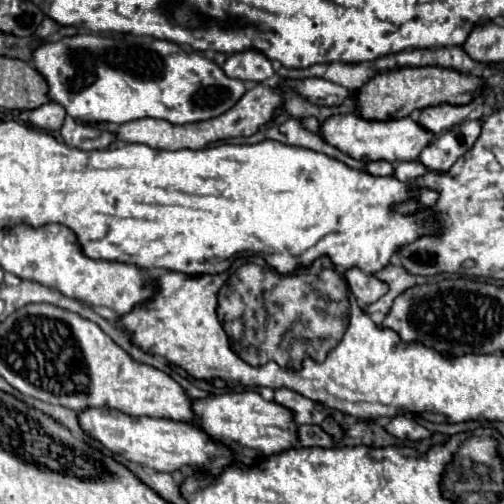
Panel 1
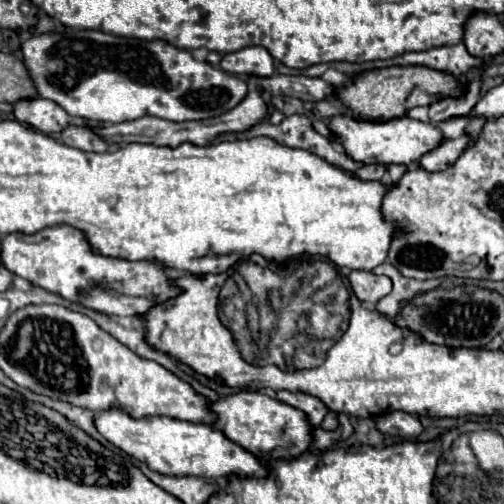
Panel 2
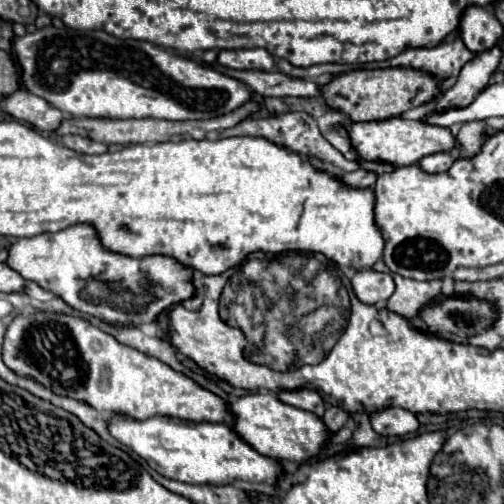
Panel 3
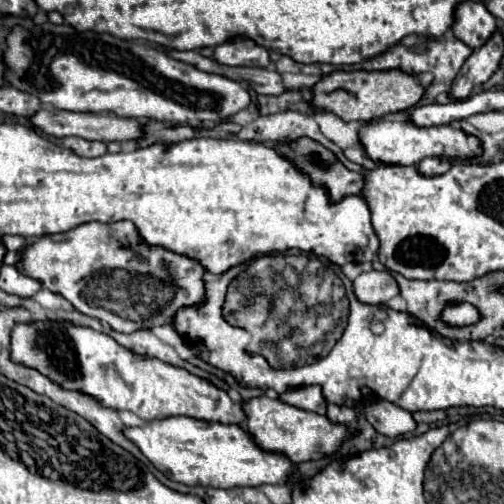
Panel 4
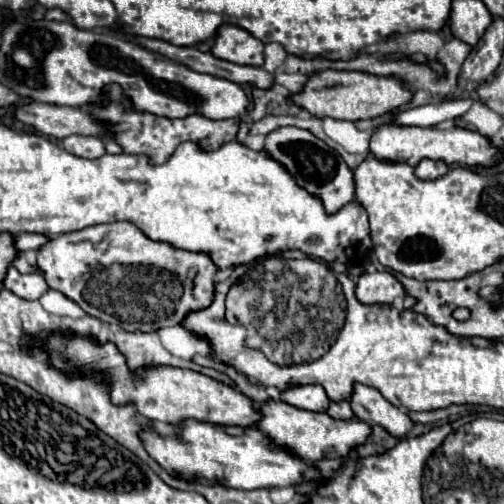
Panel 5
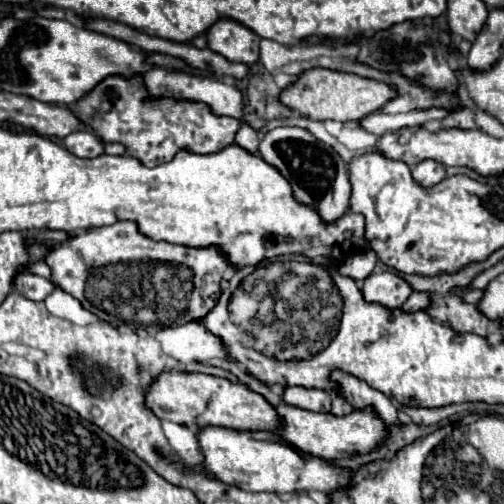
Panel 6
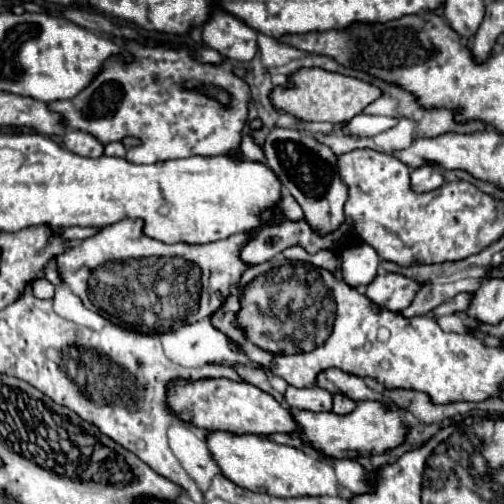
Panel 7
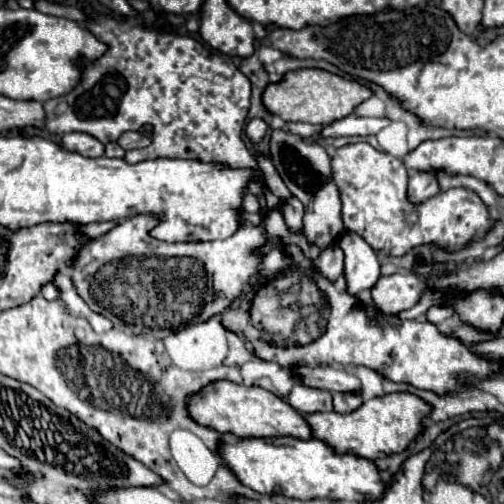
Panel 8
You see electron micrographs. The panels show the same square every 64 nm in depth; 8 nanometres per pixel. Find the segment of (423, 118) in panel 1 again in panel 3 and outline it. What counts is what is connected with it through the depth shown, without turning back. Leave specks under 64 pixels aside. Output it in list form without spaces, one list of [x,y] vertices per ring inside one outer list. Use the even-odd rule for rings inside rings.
[[[494,46],[492,50],[486,50],[468,62],[460,72],[458,82],[436,100],[436,110],[442,112],[448,108],[466,108],[472,104],[472,100],[486,88],[488,78],[496,70],[500,58],[502,50]]]

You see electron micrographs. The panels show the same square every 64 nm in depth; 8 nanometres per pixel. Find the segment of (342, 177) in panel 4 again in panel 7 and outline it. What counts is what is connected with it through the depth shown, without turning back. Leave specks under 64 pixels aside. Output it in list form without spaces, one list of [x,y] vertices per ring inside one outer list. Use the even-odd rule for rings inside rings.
[[[272,128],[262,150],[266,156],[266,164],[276,172],[284,188],[302,206],[304,216],[314,230],[318,230],[320,234],[328,234],[346,220],[344,204],[348,198],[348,188],[340,180],[338,158],[326,144],[320,144],[316,138],[306,136],[300,130]]]

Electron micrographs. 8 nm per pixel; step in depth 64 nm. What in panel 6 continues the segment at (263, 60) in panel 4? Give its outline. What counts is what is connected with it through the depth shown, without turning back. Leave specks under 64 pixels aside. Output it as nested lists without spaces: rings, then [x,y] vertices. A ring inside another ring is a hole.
[[[218,20],[206,34],[208,48],[220,52],[230,62],[256,64],[260,60],[260,36],[234,20]]]

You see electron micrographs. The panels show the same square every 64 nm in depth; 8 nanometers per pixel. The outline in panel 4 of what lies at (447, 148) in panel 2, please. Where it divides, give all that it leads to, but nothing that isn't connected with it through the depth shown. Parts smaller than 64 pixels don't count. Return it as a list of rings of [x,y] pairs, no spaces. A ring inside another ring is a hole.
[[[424,158],[420,164],[418,164],[418,170],[424,174],[424,176],[436,176],[436,174],[444,174],[450,170],[450,162],[448,158]]]

